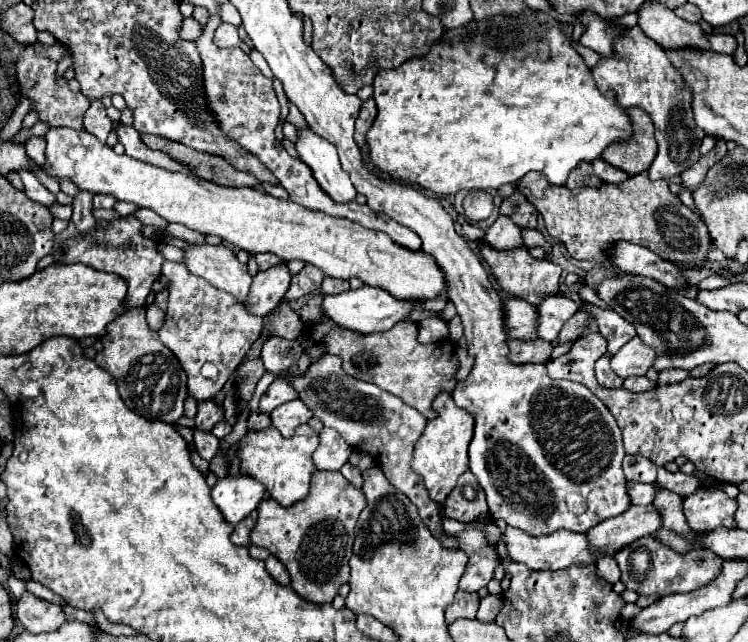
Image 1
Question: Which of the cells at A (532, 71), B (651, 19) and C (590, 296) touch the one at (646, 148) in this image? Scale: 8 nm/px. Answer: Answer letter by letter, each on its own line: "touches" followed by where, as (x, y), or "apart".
A: touches (623, 141)
B: apart
C: apart

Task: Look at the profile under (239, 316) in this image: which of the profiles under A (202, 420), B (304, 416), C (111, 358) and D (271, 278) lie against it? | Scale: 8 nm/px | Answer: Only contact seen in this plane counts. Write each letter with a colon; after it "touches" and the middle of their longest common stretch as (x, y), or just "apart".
A: touches (205, 399)
B: apart
C: touches (176, 359)
D: touches (250, 312)

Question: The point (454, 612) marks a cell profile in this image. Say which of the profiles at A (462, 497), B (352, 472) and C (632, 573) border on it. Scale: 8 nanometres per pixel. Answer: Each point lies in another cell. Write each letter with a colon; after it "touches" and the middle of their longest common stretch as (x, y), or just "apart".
A: apart
B: apart
C: apart

